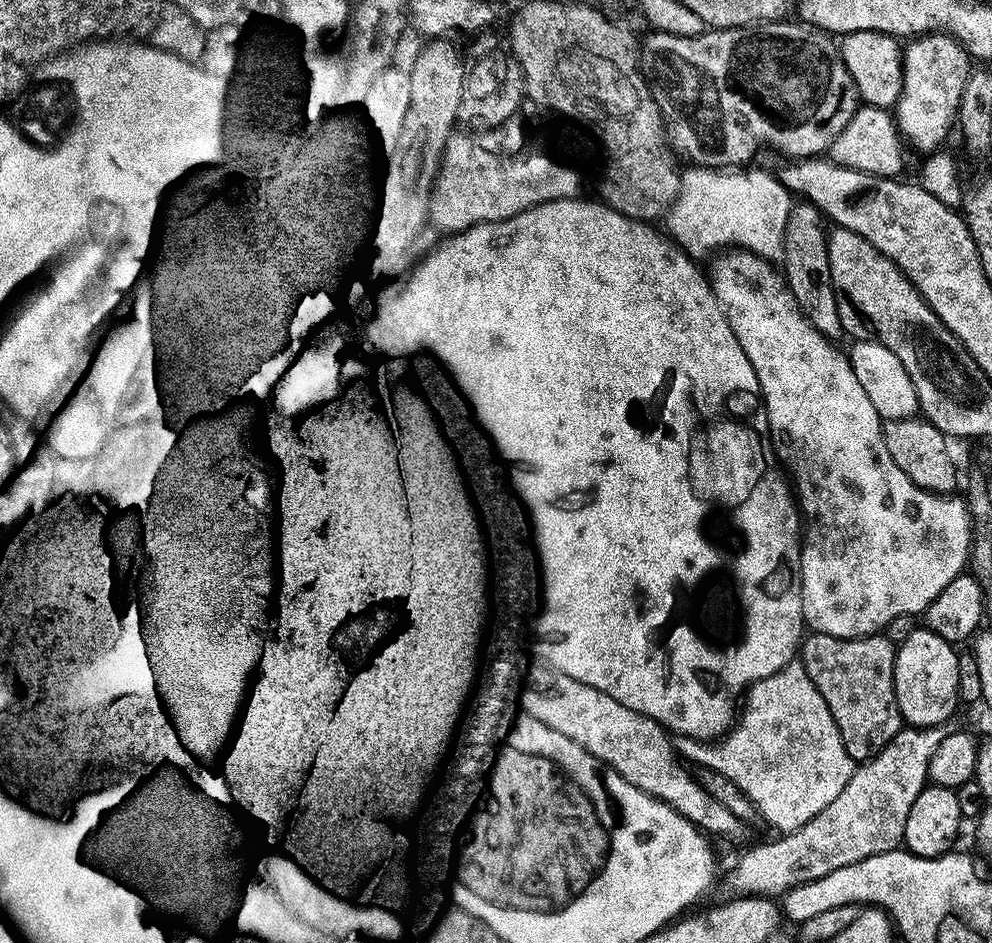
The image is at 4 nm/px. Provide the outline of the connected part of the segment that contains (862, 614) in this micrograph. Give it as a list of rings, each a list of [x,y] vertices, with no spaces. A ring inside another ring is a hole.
[[[742,248],[724,250],[710,268],[710,283],[714,298],[718,298],[718,306],[726,314],[726,322],[730,322],[730,330],[734,330],[734,338],[738,338],[738,346],[746,350],[746,358],[750,358],[750,366],[754,366],[754,374],[758,378],[760,398],[764,401],[764,409],[768,415],[768,432],[772,435],[772,449],[776,451],[776,459],[786,469],[791,483],[794,485],[794,496],[802,513],[806,527],[802,532],[800,546],[800,585],[802,586],[802,614],[809,633],[830,634],[834,638],[858,638],[859,636],[875,636],[883,633],[890,622],[899,616],[916,616],[922,614],[965,571],[970,560],[974,539],[974,521],[968,513],[968,505],[956,494],[928,492],[919,488],[902,470],[898,470],[898,462],[890,458],[890,450],[886,450],[884,426],[866,390],[858,383],[854,375],[851,359],[836,349],[837,345],[828,337],[823,336],[804,317],[794,294],[788,289],[787,279],[781,269],[773,261],[764,260],[758,254],[746,252]]]

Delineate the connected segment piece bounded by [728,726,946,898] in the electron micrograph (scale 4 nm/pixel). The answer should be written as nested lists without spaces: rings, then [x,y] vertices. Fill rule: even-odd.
[[[901,727],[900,733],[881,752],[853,767],[850,782],[846,782],[842,794],[838,794],[826,810],[810,818],[806,826],[776,838],[780,840],[746,849],[732,868],[729,890],[740,898],[780,898],[791,888],[837,875],[842,866],[854,866],[854,862],[901,847],[906,834],[906,818],[910,818],[914,798],[918,798],[929,783],[930,758],[934,758],[934,750],[938,750],[945,735],[943,727]]]

